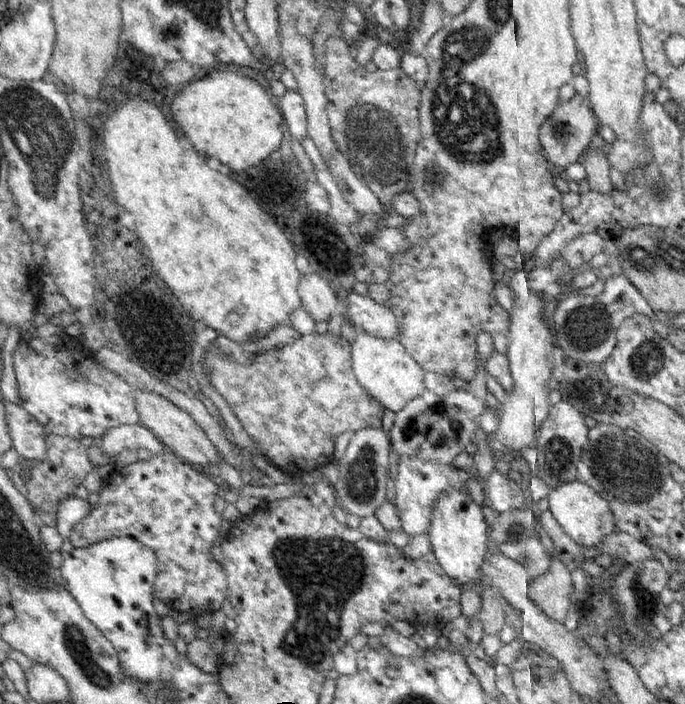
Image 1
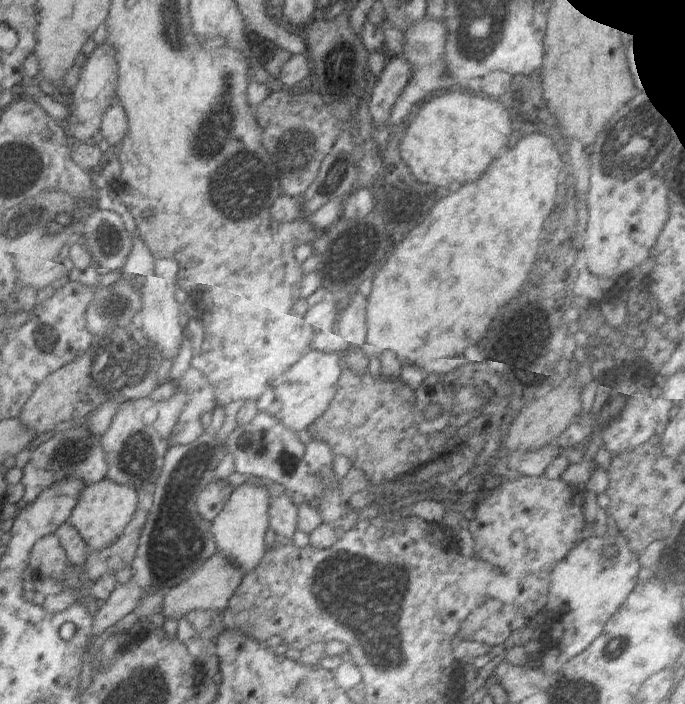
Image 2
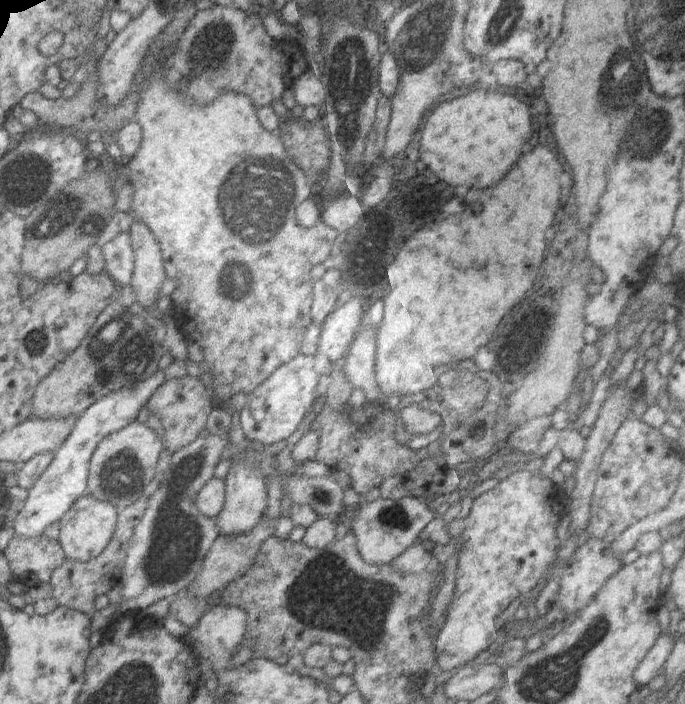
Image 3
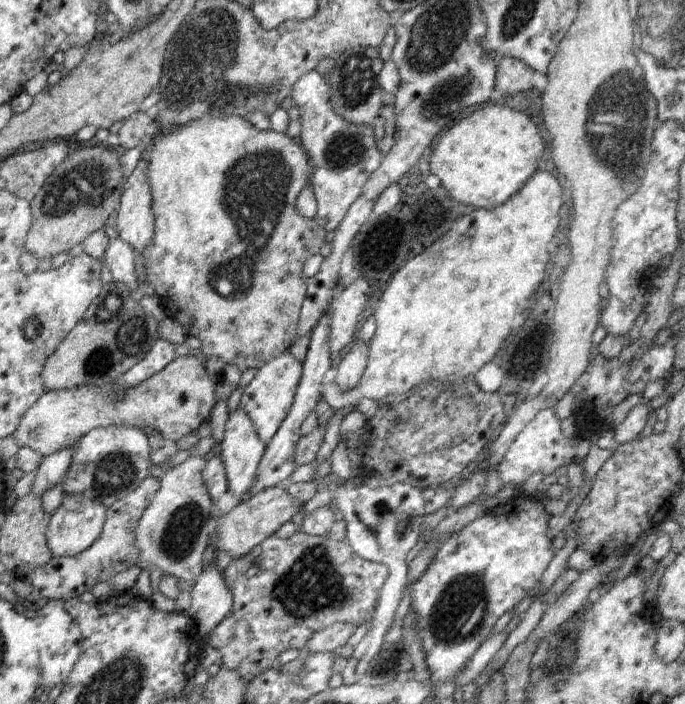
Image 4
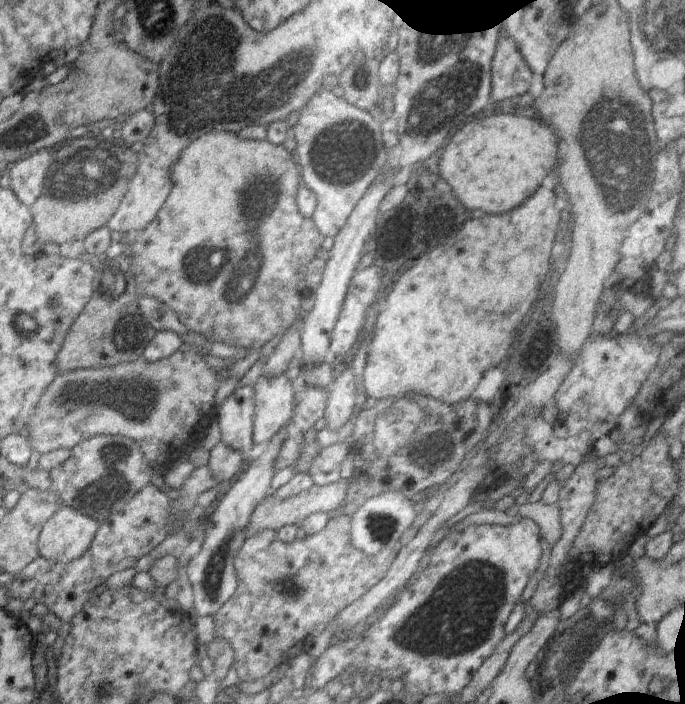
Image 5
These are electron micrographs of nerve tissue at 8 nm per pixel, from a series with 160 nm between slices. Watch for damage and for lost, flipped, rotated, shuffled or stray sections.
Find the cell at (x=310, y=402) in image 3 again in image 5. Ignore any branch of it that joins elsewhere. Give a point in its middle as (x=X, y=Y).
(x=274, y=399)

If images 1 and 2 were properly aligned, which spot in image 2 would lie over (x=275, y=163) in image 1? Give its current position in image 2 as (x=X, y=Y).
(x=397, y=175)

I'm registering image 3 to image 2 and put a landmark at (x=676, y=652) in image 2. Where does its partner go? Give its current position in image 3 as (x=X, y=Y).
(x=662, y=640)

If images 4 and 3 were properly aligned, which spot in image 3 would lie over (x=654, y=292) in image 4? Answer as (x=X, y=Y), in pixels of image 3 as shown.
(x=651, y=282)

